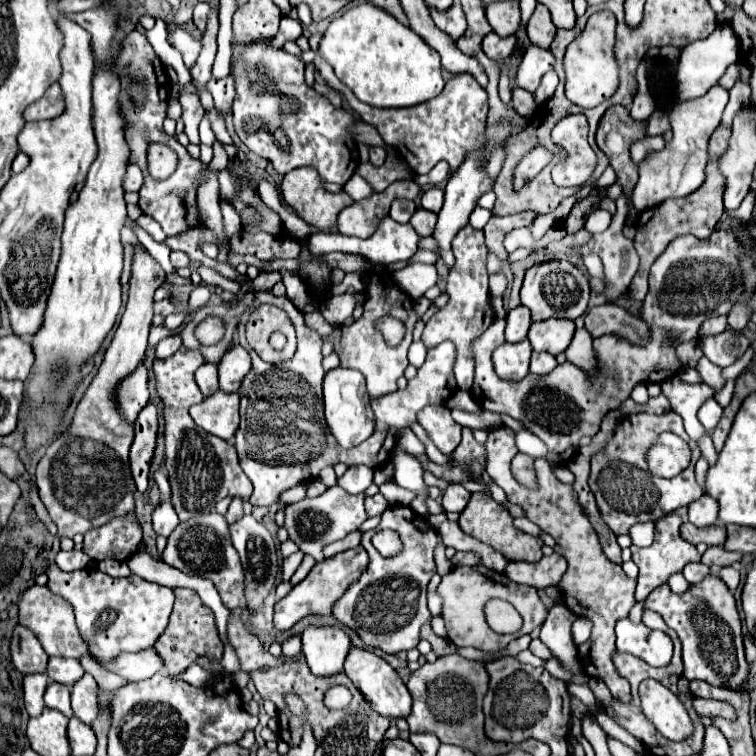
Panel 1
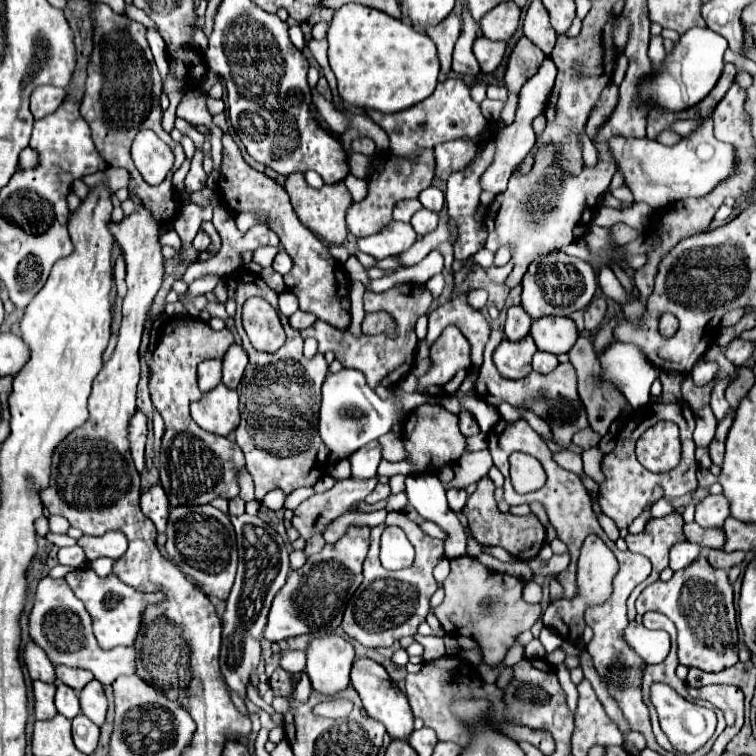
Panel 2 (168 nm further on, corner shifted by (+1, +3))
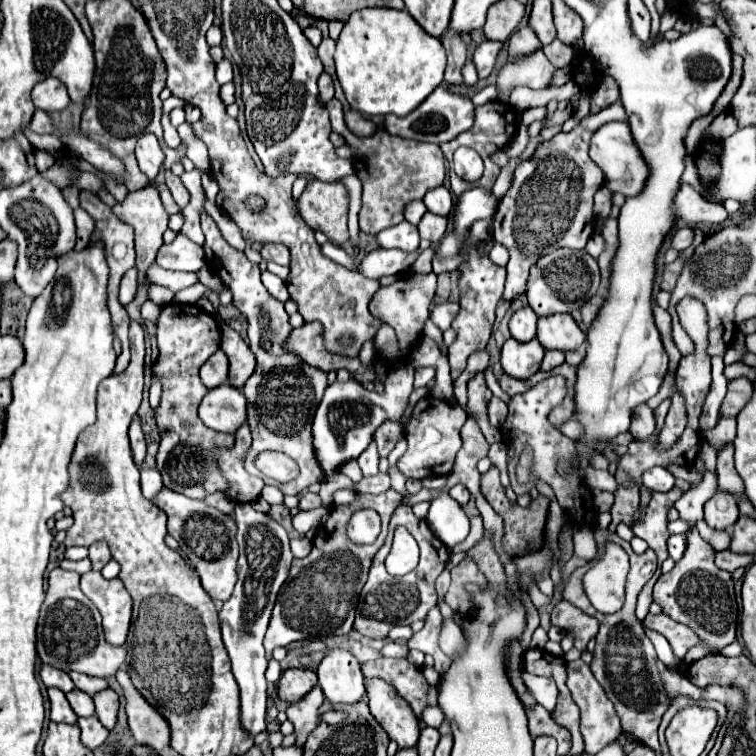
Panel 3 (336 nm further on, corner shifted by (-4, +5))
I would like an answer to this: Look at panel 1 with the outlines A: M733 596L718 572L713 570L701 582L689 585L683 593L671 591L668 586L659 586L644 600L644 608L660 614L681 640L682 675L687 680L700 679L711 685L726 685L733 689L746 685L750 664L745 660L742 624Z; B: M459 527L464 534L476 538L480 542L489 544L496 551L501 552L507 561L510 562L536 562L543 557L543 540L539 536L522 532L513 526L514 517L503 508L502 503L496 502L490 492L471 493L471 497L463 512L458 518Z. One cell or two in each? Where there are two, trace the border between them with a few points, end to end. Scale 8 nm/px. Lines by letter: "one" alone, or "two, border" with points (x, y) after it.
A: one
B: one

